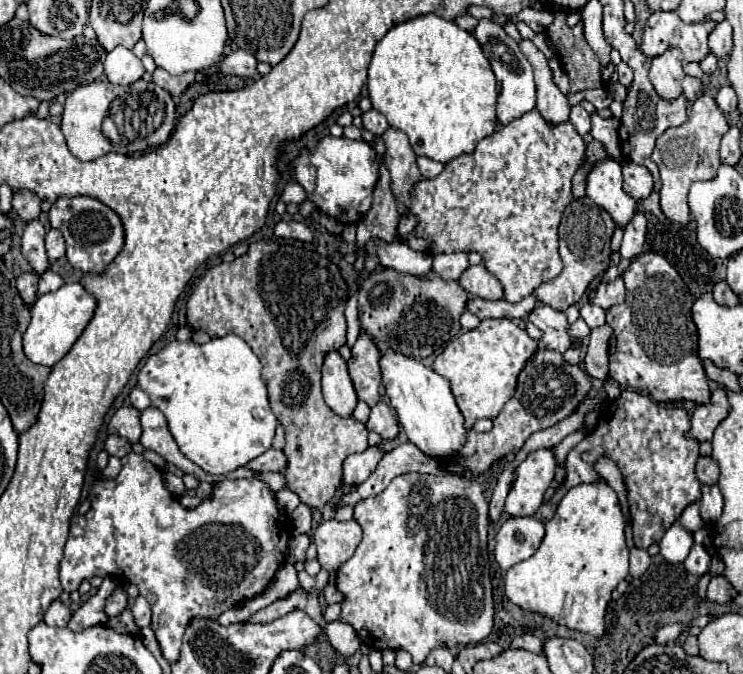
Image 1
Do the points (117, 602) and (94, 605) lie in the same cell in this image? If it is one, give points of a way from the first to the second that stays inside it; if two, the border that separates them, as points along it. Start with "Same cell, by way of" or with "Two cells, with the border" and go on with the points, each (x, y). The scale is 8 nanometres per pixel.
Two cells, with the border (109, 617), (109, 615), (105, 612), (105, 604), (107, 598), (114, 592), (114, 589), (116, 589), (118, 581)

